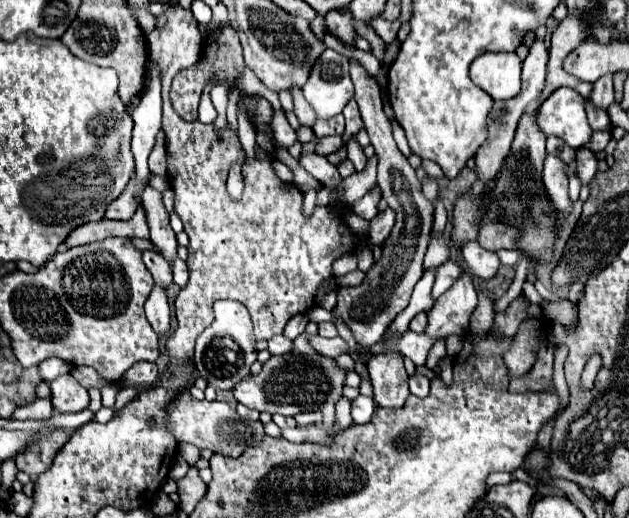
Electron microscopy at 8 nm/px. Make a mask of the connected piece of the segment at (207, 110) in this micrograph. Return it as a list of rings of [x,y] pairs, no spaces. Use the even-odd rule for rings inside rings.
[[[209,81],[205,86],[203,95],[198,108],[198,120],[202,123],[213,123],[217,118],[217,111],[214,108],[211,98],[210,91],[216,85],[214,81]]]

